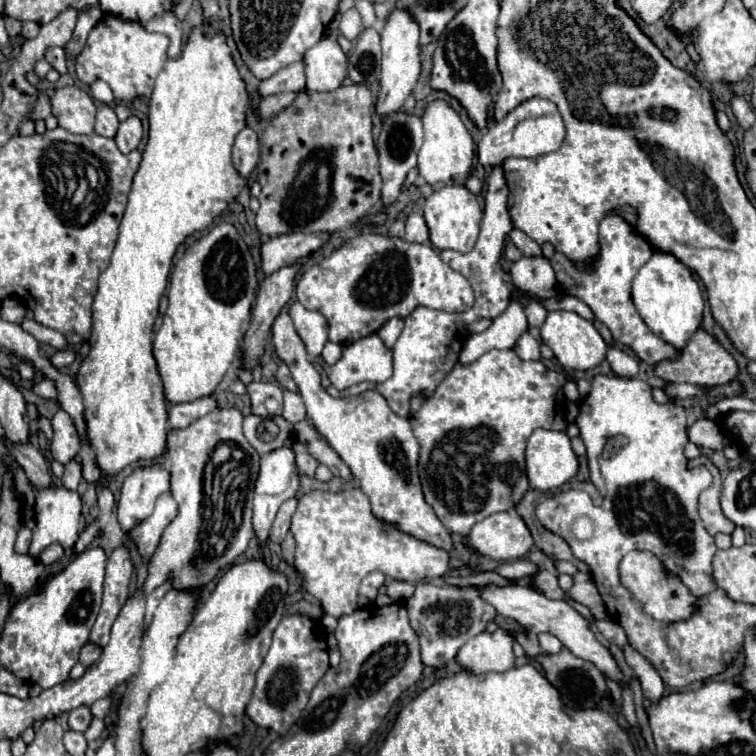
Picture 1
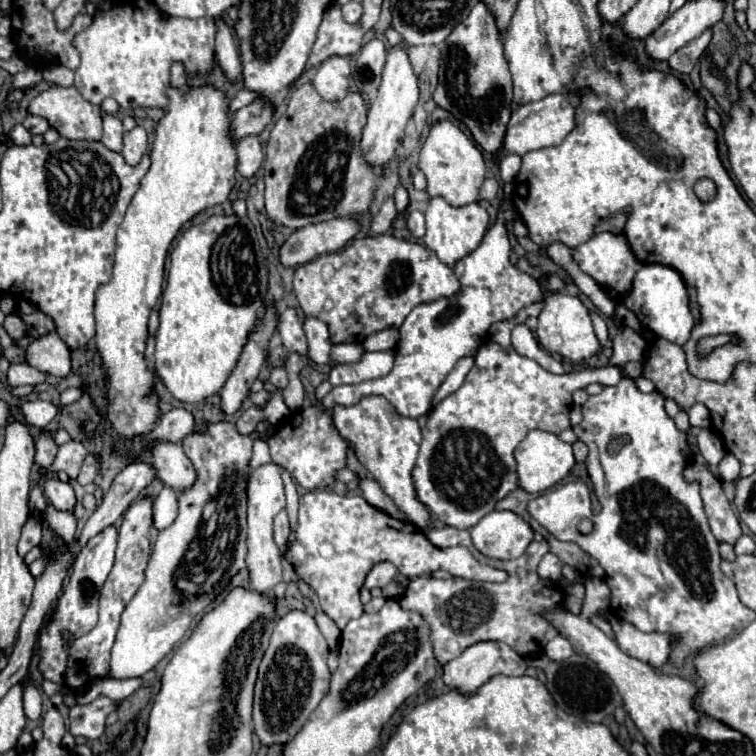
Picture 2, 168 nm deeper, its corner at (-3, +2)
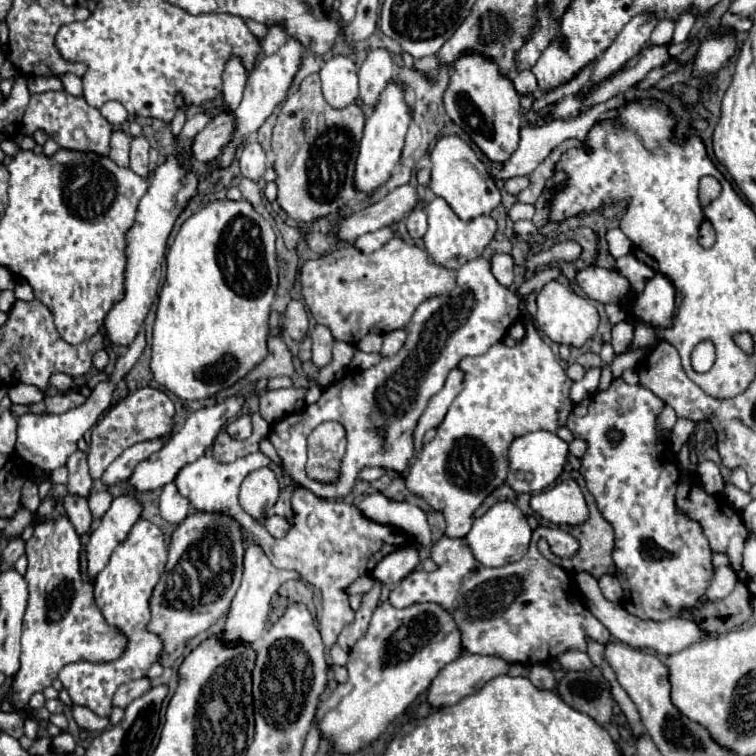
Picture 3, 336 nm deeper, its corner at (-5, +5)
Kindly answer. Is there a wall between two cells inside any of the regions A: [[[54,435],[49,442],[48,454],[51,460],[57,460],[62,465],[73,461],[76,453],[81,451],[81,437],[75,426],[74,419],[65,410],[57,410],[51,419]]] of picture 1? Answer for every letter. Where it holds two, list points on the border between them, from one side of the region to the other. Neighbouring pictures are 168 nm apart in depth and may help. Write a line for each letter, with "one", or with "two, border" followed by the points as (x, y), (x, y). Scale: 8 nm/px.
A: one

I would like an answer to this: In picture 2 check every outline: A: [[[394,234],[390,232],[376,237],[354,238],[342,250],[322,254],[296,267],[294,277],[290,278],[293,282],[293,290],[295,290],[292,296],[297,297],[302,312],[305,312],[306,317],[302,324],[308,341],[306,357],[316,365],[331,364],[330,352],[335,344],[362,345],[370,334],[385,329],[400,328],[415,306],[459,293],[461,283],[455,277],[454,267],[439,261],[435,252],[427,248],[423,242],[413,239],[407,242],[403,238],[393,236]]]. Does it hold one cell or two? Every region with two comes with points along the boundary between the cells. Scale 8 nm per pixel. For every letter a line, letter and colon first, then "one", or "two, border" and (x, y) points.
A: two, border (306, 317), (320, 319), (327, 326), (329, 337), (334, 344)

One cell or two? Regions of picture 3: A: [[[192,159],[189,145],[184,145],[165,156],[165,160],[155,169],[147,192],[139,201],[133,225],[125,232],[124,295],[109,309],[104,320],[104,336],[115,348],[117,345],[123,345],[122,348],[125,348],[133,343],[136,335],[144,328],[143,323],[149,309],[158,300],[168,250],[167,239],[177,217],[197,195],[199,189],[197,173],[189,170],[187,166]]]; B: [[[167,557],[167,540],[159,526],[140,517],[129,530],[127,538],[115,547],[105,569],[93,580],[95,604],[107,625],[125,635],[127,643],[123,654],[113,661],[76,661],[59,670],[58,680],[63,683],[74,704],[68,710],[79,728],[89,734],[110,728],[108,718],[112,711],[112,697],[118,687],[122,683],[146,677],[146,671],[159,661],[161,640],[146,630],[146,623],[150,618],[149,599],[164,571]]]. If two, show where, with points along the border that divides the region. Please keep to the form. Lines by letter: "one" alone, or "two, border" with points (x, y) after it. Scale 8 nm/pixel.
A: one
B: two, border (74, 705), (87, 706), (95, 713), (107, 718)

